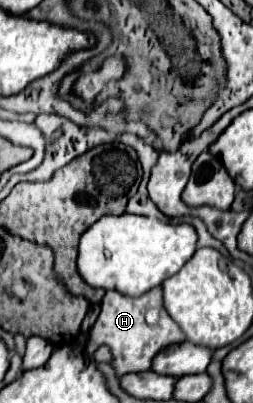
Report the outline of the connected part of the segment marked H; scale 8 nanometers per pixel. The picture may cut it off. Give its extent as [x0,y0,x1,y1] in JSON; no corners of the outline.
[85,288,185,376]

